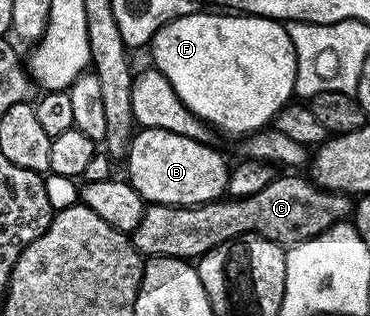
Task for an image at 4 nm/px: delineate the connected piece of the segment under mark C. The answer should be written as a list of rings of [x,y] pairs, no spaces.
[[[280,173],[269,184],[265,184],[261,192],[253,192],[253,196],[244,198],[228,197],[200,206],[148,205],[141,216],[141,224],[137,224],[135,231],[129,235],[131,243],[147,260],[198,260],[205,252],[242,234],[260,234],[284,248],[290,248],[348,221],[353,210],[353,202],[348,195],[326,190],[310,177],[298,178],[295,174],[298,173]]]

